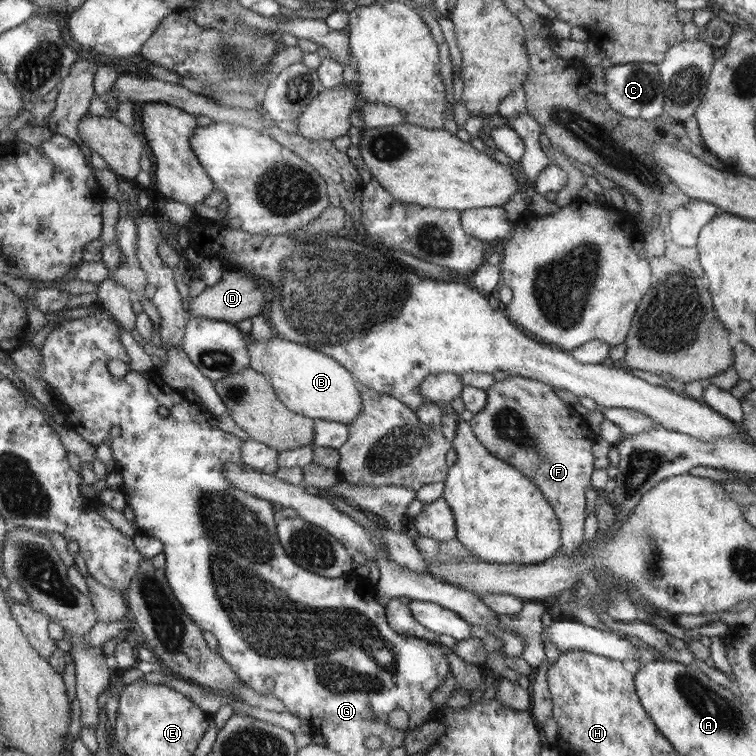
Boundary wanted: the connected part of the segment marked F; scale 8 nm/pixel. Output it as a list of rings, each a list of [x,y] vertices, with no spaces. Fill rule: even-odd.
[[[508,375],[504,380],[494,381],[485,392],[486,407],[471,419],[472,430],[493,455],[523,472],[543,491],[563,525],[562,554],[575,558],[584,542],[584,488],[590,486],[586,472],[594,472],[590,446],[599,436],[592,434],[582,416],[539,379]]]

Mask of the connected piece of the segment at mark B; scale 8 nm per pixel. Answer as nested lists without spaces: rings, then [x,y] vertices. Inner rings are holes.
[[[277,334],[268,341],[251,340],[247,350],[249,368],[270,379],[275,394],[290,411],[308,418],[348,425],[363,412],[358,380],[330,355]]]

